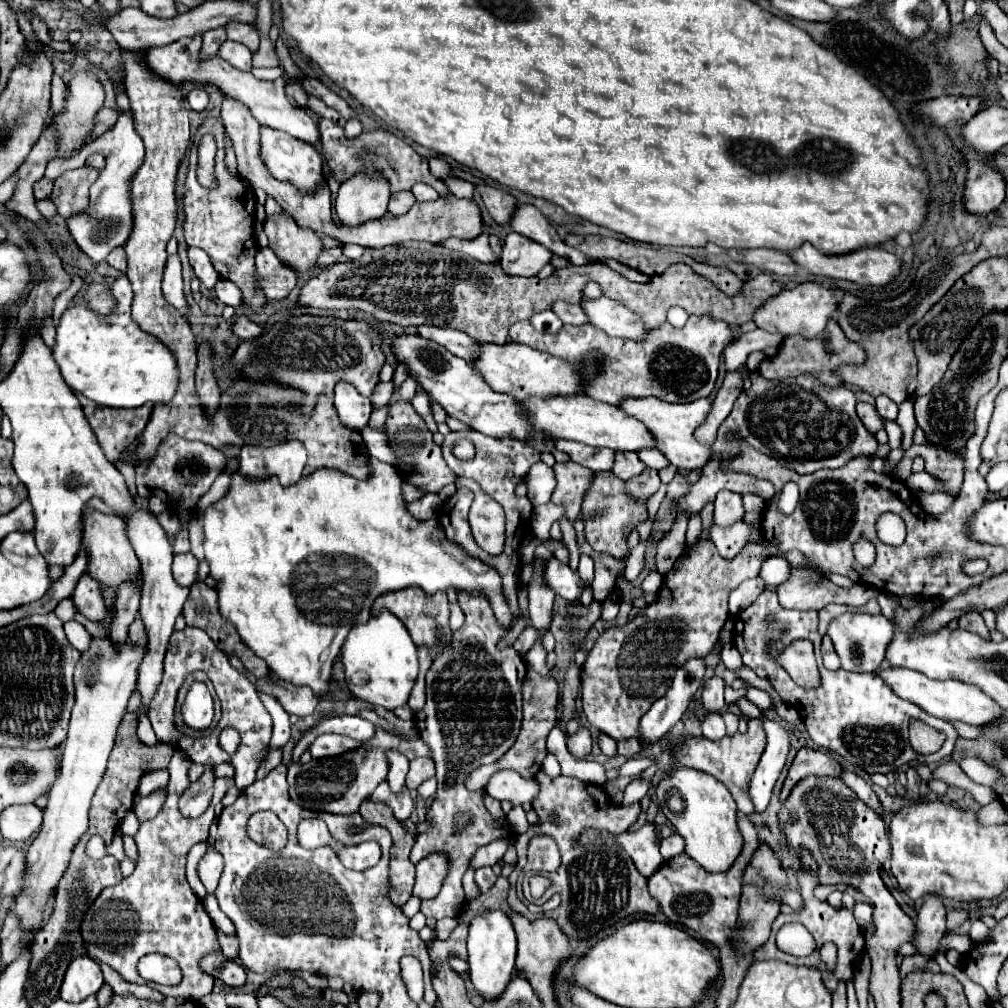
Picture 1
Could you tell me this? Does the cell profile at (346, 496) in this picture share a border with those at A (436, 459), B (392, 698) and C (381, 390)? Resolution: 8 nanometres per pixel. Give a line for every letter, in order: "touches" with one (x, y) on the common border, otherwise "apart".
A: touches (398, 473)
B: touches (348, 634)
C: apart

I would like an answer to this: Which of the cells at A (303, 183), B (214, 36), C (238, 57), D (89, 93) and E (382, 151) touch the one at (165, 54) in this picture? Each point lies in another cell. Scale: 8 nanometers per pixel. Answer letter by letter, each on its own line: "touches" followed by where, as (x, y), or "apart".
A: touches (288, 133)
B: touches (201, 48)
C: touches (233, 65)
D: apart
E: touches (318, 128)

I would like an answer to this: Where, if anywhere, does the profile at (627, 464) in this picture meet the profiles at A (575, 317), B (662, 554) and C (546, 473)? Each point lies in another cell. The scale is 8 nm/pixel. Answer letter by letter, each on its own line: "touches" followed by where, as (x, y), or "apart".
A: apart
B: apart
C: apart

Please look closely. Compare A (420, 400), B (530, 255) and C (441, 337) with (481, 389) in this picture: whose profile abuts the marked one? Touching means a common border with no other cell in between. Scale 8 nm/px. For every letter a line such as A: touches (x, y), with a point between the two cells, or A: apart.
A: touches (427, 394)
B: apart
C: touches (444, 347)

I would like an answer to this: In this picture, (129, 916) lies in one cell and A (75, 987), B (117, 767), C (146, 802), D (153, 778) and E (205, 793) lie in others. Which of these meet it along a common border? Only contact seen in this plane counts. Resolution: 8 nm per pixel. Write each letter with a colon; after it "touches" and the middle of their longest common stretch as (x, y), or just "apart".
A: touches (92, 959)
B: touches (170, 759)
C: touches (160, 808)
D: touches (169, 776)
E: touches (207, 807)

